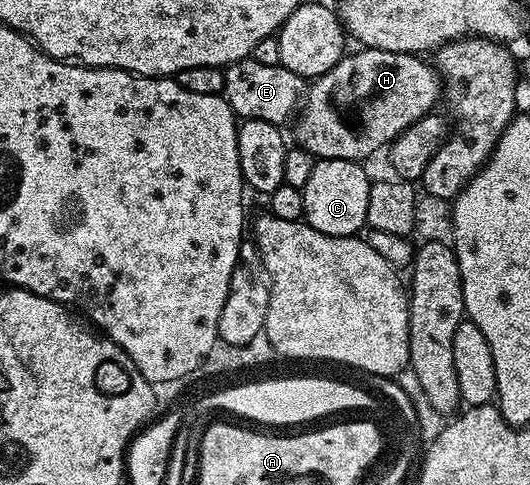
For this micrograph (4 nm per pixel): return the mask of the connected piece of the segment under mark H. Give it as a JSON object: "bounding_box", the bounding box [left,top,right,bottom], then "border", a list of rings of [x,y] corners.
{"bounding_box":[293,48,443,162],"border":[[[357,48],[357,51],[346,53],[345,57],[339,60],[339,64],[335,64],[335,68],[331,68],[331,72],[327,72],[323,76],[312,79],[307,86],[307,97],[304,99],[303,105],[300,107],[299,113],[296,115],[295,123],[297,127],[294,128],[293,134],[296,145],[302,146],[307,152],[311,152],[314,158],[320,160],[323,158],[338,158],[339,160],[351,160],[352,162],[361,162],[372,156],[376,150],[384,151],[390,142],[393,142],[399,135],[407,128],[411,128],[411,124],[423,117],[423,115],[430,113],[434,109],[433,106],[443,94],[443,83],[434,67],[425,63],[424,57],[416,54],[400,54],[399,52],[383,52],[382,50],[370,50],[368,48]]]}

